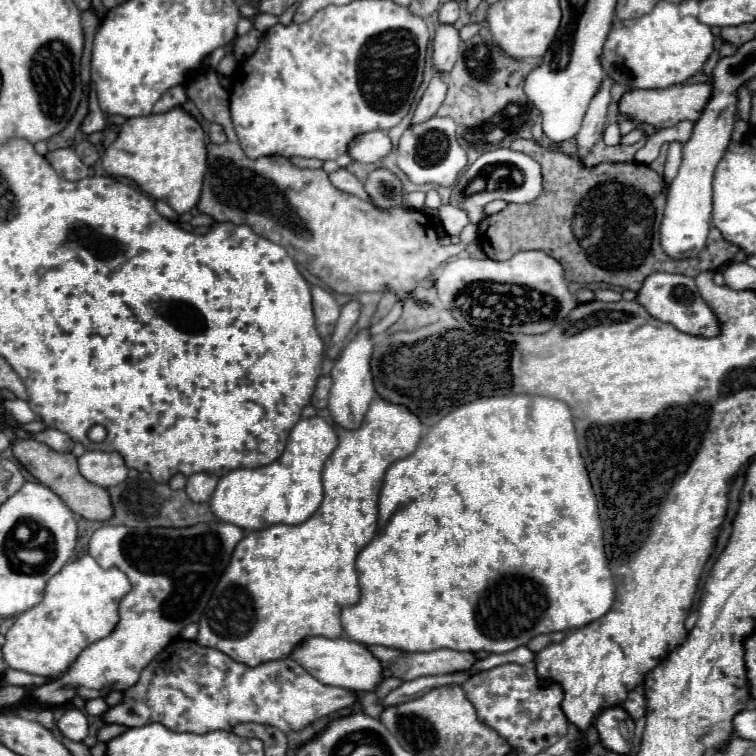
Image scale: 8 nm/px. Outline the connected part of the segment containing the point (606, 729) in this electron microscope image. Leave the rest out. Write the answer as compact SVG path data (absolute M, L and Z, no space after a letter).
M606 707L598 717L596 717L596 729L600 733L600 741L604 747L628 755L634 745L634 721L630 715L620 707Z

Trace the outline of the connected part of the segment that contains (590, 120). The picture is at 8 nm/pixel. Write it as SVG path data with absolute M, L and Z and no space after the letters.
M606 79L600 87L600 91L596 93L596 99L592 99L588 113L584 117L582 129L576 137L576 145L578 145L578 159L584 159L590 149L602 139L604 133L604 123L606 123L606 109L610 105L610 87L612 87L612 79Z

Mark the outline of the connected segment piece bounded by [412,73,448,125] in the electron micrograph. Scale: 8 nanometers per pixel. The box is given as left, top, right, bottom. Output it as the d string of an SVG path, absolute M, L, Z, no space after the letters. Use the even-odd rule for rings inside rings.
M434 73L432 81L430 81L430 85L428 85L428 89L426 89L426 93L422 95L422 99L420 99L420 103L418 103L416 111L414 111L412 125L424 123L424 121L428 121L430 117L436 115L438 107L440 107L442 101L444 101L446 89L448 89L448 85L446 85L446 75Z

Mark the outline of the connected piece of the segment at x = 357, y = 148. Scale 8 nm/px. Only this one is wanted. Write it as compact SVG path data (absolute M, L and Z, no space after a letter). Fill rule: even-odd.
M370 131L358 135L348 145L348 155L360 163L376 163L392 151L392 143L386 131Z

